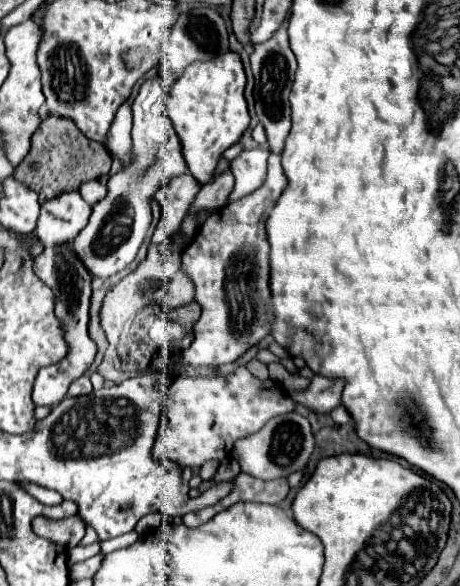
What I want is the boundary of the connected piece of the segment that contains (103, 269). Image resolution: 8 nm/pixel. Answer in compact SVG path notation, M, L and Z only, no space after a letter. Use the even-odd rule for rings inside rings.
M159 78L147 80L133 102L133 130L131 130L131 154L133 162L123 164L109 176L107 194L103 200L91 206L87 226L75 236L73 250L83 258L83 264L91 268L93 276L109 278L133 262L145 232L151 226L151 200L157 190L171 178L187 172L183 162L181 142L173 130L171 118L163 110L167 88Z

